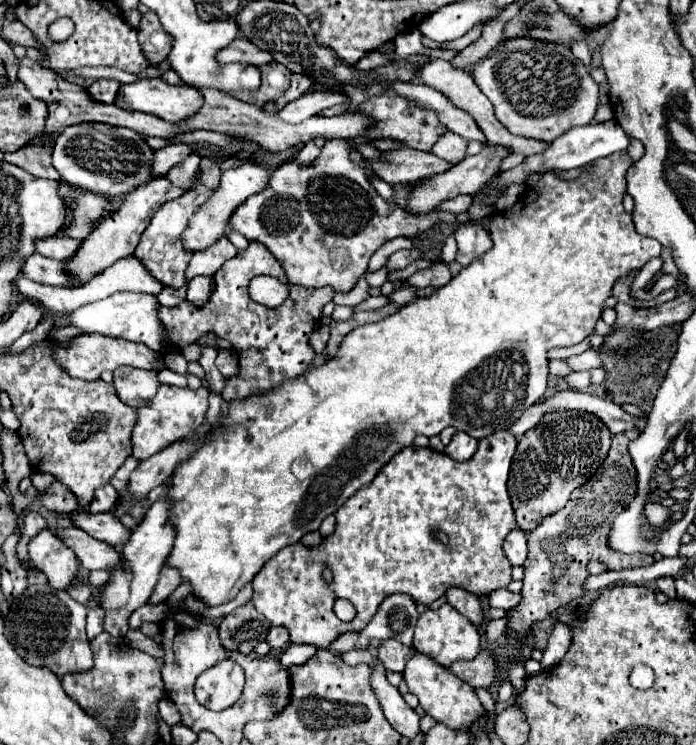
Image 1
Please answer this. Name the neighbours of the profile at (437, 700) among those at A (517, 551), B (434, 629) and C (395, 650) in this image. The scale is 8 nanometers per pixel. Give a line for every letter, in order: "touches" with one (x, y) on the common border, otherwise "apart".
A: apart
B: touches (430, 656)
C: touches (407, 659)

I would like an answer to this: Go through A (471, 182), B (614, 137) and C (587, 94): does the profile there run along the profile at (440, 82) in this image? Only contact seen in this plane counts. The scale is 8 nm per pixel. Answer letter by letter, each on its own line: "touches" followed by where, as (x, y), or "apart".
A: touches (501, 146)
B: touches (538, 152)
C: touches (498, 119)

